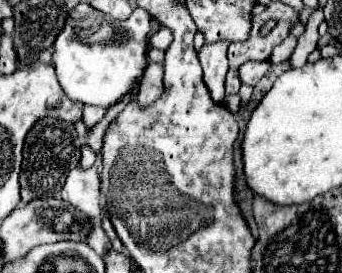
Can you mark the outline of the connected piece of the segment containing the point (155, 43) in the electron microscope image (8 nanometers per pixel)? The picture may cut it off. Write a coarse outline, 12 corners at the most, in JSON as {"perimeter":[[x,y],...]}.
{"perimeter":[[166,28],[150,36],[152,48],[166,50],[172,34]]}

